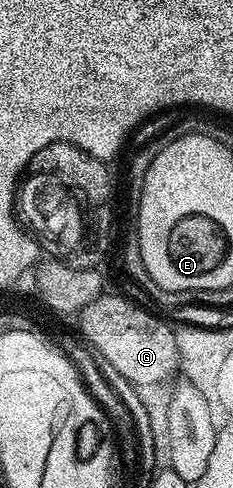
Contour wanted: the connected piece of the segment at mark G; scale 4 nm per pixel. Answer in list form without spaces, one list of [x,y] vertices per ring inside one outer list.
[[[101,293],[94,301],[90,301],[90,305],[80,310],[78,330],[84,334],[85,341],[97,351],[95,354],[99,358],[110,361],[110,365],[114,365],[122,377],[128,375],[128,381],[137,379],[140,382],[152,382],[164,378],[173,366],[173,343],[168,331],[161,323],[152,322],[151,310],[143,311],[120,295],[108,294]]]

